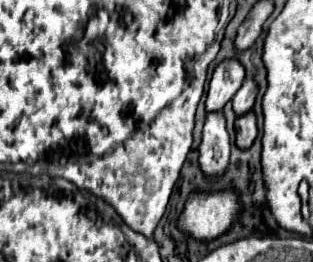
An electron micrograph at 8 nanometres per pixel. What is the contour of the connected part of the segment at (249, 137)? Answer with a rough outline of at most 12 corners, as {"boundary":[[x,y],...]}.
{"boundary":[[256,112],[238,116],[236,144],[250,148],[258,136]]}

